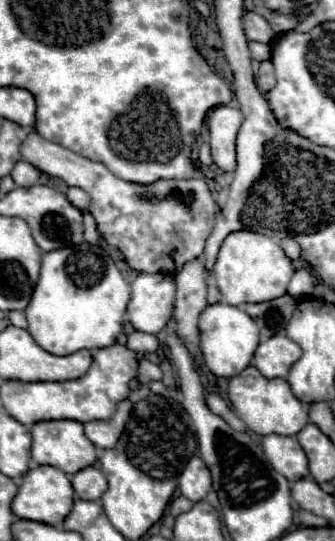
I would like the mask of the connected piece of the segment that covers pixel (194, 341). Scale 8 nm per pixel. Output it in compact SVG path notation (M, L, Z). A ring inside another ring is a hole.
M201 259L183 265L183 271L175 275L177 281L177 301L175 301L175 333L183 339L187 351L195 361L195 369L199 371L201 363L195 359L201 355L199 349L199 317L205 311L207 303L207 271Z

